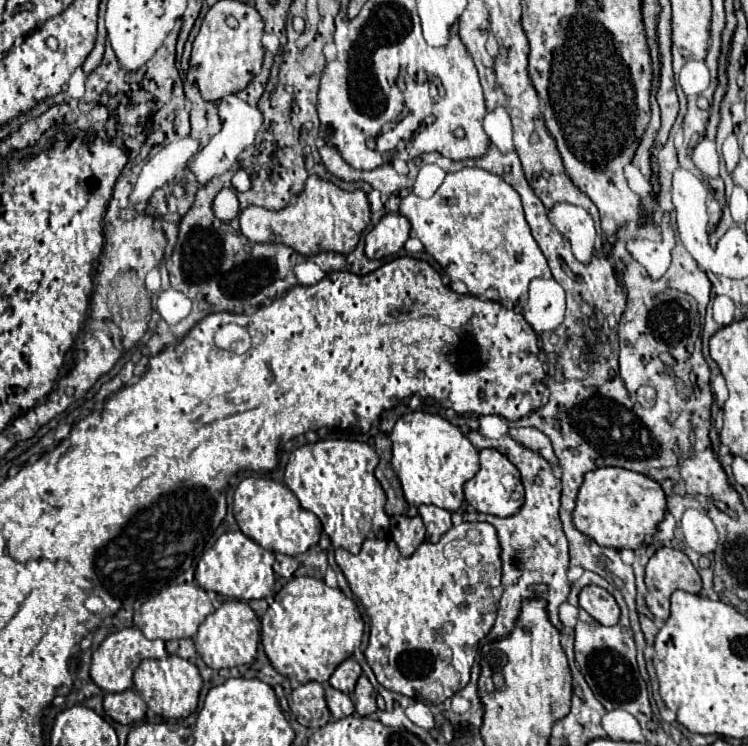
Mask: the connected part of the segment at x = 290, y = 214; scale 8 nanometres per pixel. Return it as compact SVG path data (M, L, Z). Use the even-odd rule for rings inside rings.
M310 175L304 191L298 195L296 203L280 209L268 211L262 207L248 207L240 213L240 231L254 243L282 243L292 247L302 257L314 257L316 253L336 251L352 253L370 223L370 203L364 191L342 191L330 181L322 181Z

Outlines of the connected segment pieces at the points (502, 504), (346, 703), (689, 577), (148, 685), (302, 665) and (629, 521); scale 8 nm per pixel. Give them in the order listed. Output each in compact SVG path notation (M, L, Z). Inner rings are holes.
M482 449L480 451L480 471L464 485L464 497L480 513L490 513L490 515L496 515L496 517L510 517L524 503L524 489L522 489L522 483L520 483L520 473L500 451ZM504 475L512 475L516 479L514 491L504 487L504 483L502 483Z
M324 683L324 691L326 691L328 709L334 719L342 719L342 717L348 717L354 713L354 703L350 701L350 697L346 693L332 689L332 685L328 685L328 683Z
M660 547L646 565L646 605L652 615L666 621L670 615L670 595L676 589L700 593L702 581L692 561L680 549Z
M168 655L164 659L144 659L134 673L134 689L144 697L146 705L165 720L183 719L198 707L198 697L202 689L202 677L198 667L188 659L178 655Z
M294 577L292 581L288 581L276 593L274 601L269 601L269 607L261 621L261 644L264 645L266 657L280 675L298 683L328 681L334 669L360 647L362 633L364 621L356 603L346 597L340 589L332 589L324 581L314 577Z
M600 467L584 475L572 517L574 527L602 547L638 549L648 535L656 533L656 525L664 519L664 511L666 497L654 479L620 467Z

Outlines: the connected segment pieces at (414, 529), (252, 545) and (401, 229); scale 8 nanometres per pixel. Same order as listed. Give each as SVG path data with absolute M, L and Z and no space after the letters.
M396 515L392 517L392 539L396 541L402 555L412 555L416 547L424 541L424 523L422 517L408 517L408 515Z
M240 531L224 533L206 553L203 553L195 570L195 581L207 592L236 599L266 599L274 591L274 553L260 547L256 541Z
M388 213L366 235L366 257L384 259L398 253L410 237L410 221L400 213Z

